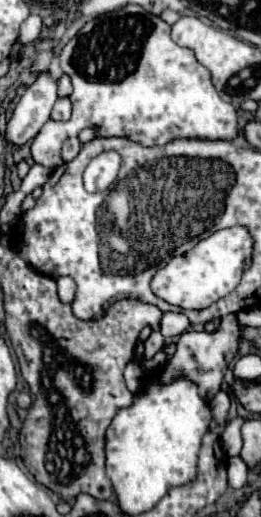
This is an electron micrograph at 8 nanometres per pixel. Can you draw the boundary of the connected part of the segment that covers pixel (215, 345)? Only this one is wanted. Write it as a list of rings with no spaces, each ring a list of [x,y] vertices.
[[[236,314],[222,316],[220,324],[214,332],[184,332],[184,334],[180,334],[174,360],[170,360],[170,364],[166,364],[166,368],[162,372],[162,382],[168,384],[172,378],[186,374],[186,378],[190,378],[198,384],[200,396],[204,400],[212,400],[212,396],[222,386],[222,380],[224,380],[224,374],[228,370],[230,360],[238,352],[240,340],[242,340],[242,326],[238,324]]]

